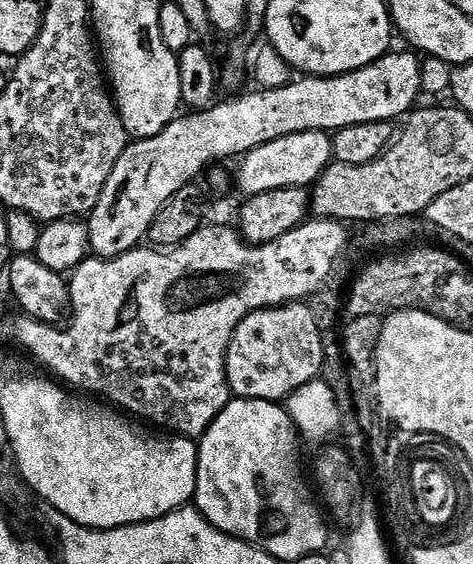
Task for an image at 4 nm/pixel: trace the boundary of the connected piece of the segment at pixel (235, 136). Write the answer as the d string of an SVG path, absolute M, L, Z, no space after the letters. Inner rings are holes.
M390 51L375 63L343 75L301 75L289 81L287 87L257 87L254 93L245 93L230 101L221 99L208 109L178 115L167 128L159 131L159 135L126 145L119 163L115 163L115 171L111 171L111 179L107 179L107 187L103 187L103 195L99 195L99 203L95 203L93 212L88 214L90 250L98 257L118 257L138 248L148 238L151 223L155 215L163 211L167 199L171 199L171 195L175 195L175 191L184 185L194 184L198 180L197 176L201 172L202 176L214 163L225 163L228 157L240 158L255 147L263 147L263 143L271 143L287 135L299 135L303 131L320 131L332 135L338 129L355 127L359 123L393 123L396 117L404 118L418 104L417 97L422 96L421 61L416 52L408 52Z

